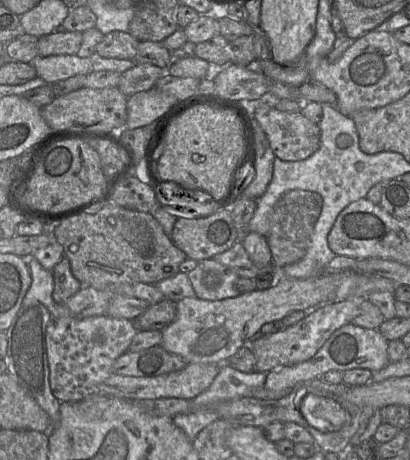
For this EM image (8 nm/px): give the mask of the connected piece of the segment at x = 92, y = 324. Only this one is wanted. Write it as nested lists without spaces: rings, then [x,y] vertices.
[[[107,314],[52,318],[46,328],[46,352],[54,396],[60,402],[76,402],[96,394],[98,385],[113,374],[115,361],[128,351],[138,331],[136,322]]]

